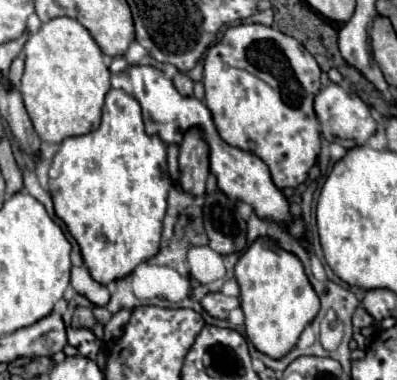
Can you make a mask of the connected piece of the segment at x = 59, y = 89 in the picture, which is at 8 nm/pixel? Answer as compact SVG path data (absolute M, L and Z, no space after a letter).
M53 18L29 36L23 54L25 72L19 90L39 138L59 144L65 138L97 130L103 100L111 88L111 72L91 34L73 18Z

